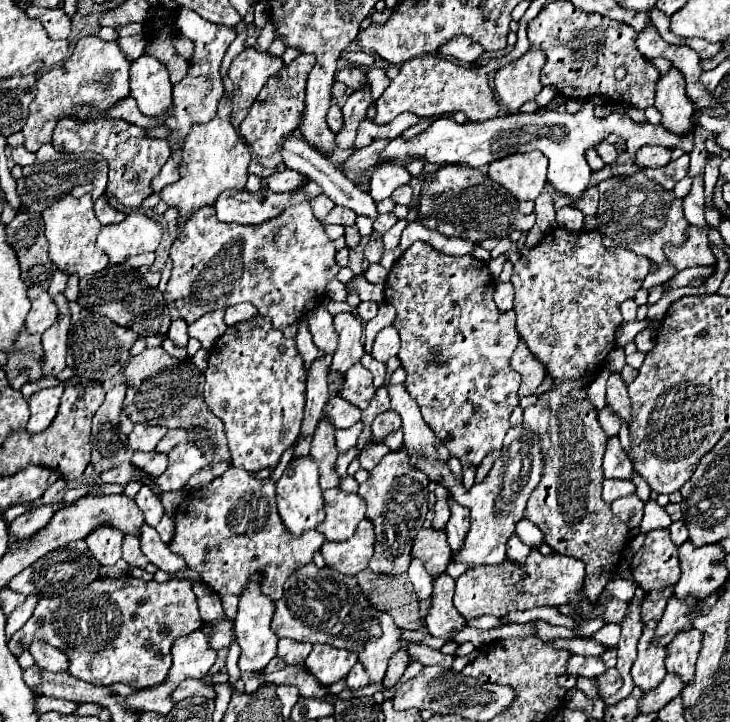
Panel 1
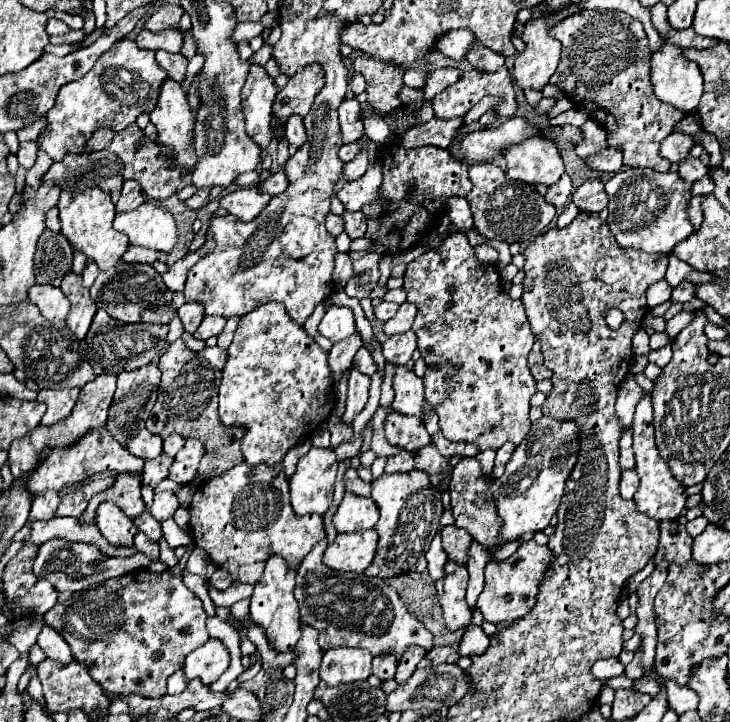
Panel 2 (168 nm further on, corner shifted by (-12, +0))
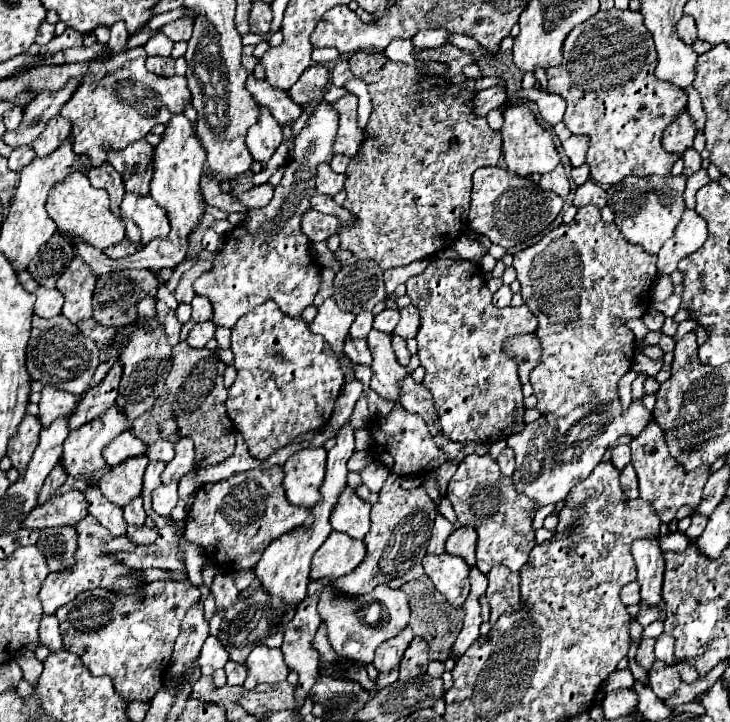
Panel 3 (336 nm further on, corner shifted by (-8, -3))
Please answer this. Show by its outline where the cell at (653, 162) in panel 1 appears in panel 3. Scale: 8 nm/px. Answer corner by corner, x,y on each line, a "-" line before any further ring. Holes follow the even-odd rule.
682,112
666,130
662,136
662,148
672,154
684,154
688,148
692,148
696,136
694,120
688,116
688,112

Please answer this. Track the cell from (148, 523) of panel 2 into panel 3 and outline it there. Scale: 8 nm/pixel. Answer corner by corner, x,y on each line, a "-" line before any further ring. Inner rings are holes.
138,496
136,500
132,500
126,508
124,508
124,520
128,522
128,524
136,524
136,526
140,526
140,524
146,524
146,512
144,512
144,508
142,508
142,498

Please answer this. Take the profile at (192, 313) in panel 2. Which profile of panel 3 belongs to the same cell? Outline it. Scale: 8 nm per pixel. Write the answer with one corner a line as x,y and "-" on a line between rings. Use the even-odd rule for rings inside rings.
194,296
194,300
192,300
192,320
194,322
212,320
212,306
210,306
208,298

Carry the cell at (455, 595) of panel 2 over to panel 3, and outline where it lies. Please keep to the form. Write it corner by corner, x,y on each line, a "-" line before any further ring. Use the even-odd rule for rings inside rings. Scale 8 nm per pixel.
448,554
426,556
422,564
426,576
434,582
436,590
446,596
448,604
460,608
470,592
468,582
470,566
460,556
448,556

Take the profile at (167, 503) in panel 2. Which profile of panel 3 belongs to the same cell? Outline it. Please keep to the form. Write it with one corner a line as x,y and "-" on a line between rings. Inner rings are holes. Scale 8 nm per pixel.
162,484
160,488
156,488
152,492
152,508
156,514
170,516
170,512
176,506
176,500
178,500
176,488
178,488
178,484
166,484
166,486

